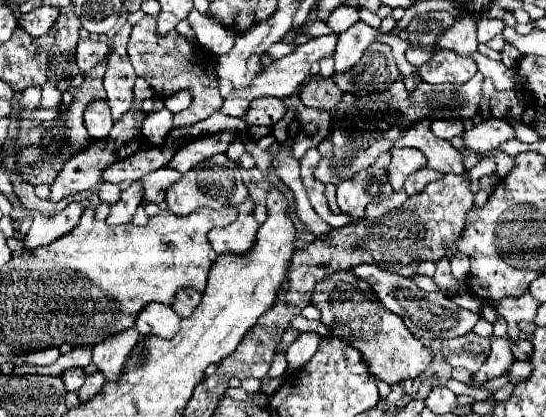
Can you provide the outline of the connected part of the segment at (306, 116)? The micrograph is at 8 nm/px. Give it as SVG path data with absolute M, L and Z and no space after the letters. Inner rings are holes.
M289 95L285 99L281 99L285 103L287 109L297 111L297 121L299 121L299 131L293 137L293 153L297 159L303 157L303 153L311 147L317 147L325 137L331 135L331 125L333 125L333 117L329 111L319 111L319 109L311 109L305 107L299 101L299 95Z

